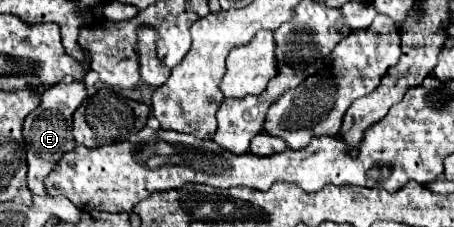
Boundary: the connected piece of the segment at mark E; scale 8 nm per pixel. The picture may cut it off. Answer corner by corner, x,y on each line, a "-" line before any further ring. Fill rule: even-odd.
82,81
60,83
52,89
46,89
40,97
40,105
24,119
22,135
26,145
26,159
28,159
28,189
34,195
48,195
44,179
50,171
56,169
58,161
76,149
76,141
72,135
72,115
86,99
86,85

